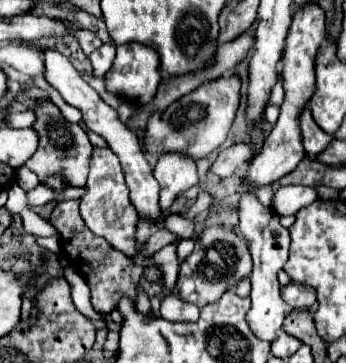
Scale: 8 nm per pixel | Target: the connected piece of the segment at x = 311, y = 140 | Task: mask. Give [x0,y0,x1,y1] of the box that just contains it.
[300,107,330,153]

